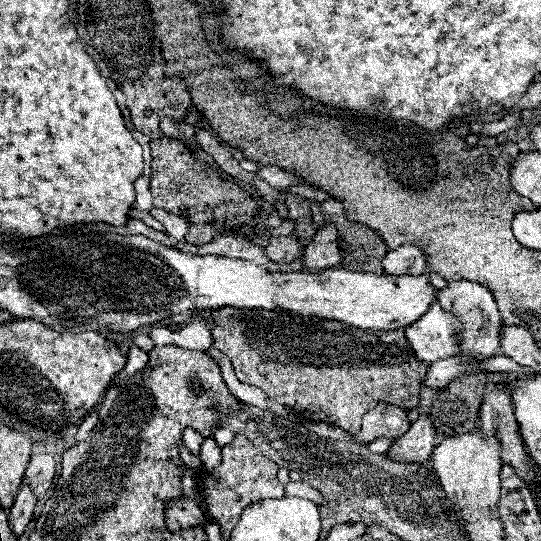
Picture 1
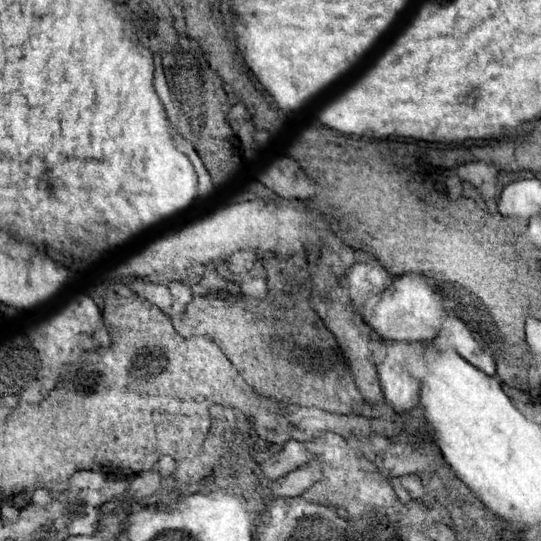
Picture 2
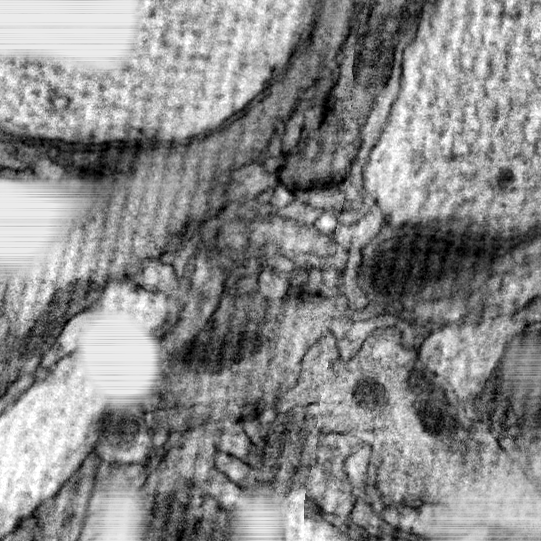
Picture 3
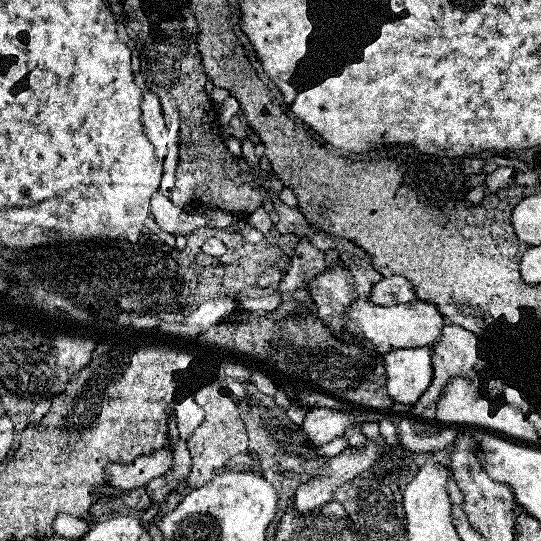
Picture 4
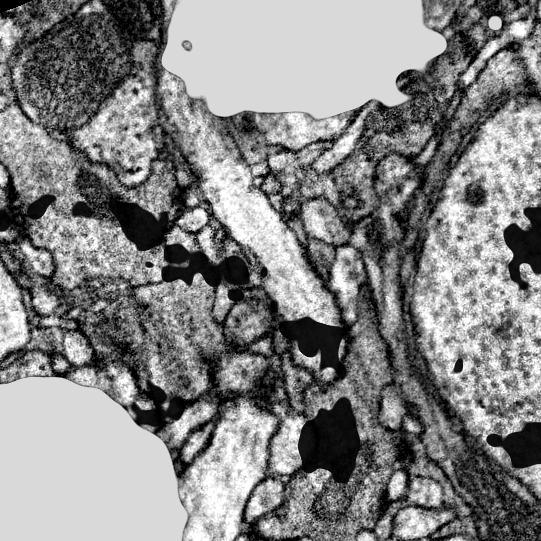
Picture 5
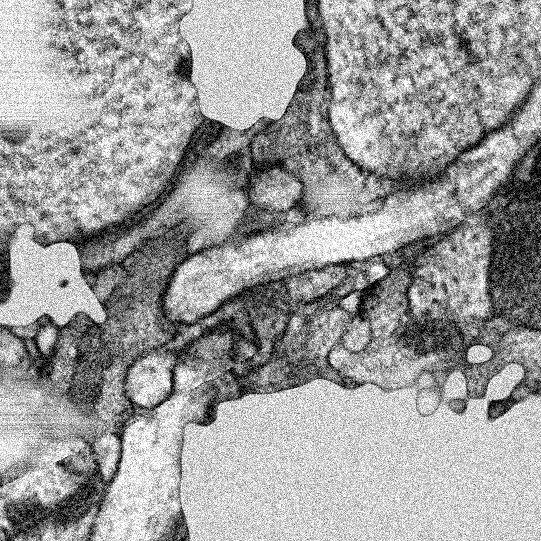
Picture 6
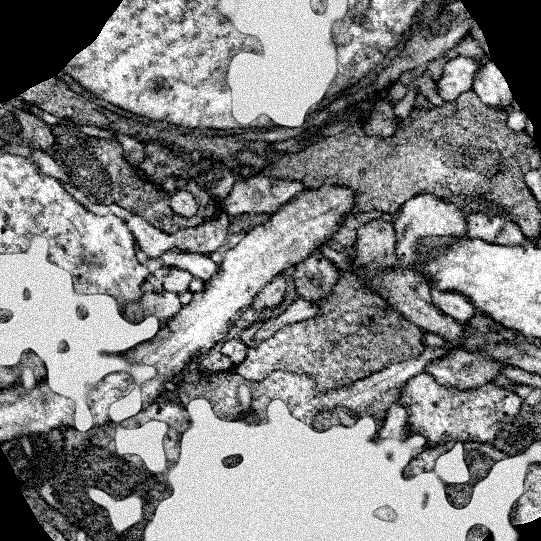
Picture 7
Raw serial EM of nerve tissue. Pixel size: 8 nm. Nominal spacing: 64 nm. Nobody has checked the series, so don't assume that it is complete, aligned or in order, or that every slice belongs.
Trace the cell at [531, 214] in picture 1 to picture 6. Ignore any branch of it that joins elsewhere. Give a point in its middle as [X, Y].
[5, 346]

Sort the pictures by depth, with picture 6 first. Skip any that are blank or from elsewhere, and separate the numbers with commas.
6, 5, 7, 2, 3, 4, 1

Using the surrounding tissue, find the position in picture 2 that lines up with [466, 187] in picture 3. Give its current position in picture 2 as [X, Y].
[87, 190]

